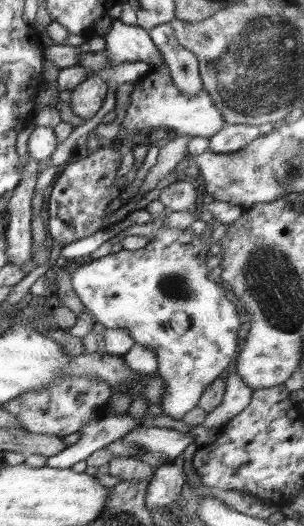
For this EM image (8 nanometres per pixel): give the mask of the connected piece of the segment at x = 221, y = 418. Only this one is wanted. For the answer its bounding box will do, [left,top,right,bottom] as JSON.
[201,371,253,429]

